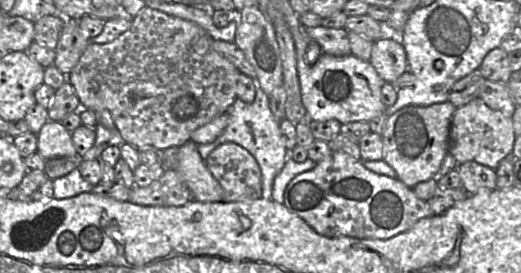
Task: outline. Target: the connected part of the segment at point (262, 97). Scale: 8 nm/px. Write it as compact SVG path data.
M256 86L254 102L246 103L236 99L227 111L228 123L224 131L211 143L198 145L198 151L204 159L219 145L226 142L236 143L249 151L259 164L262 174L262 198L272 199L272 189L275 177L283 169L291 151L285 146L284 136L280 131L278 122L269 105L269 96L264 93L260 86Z

